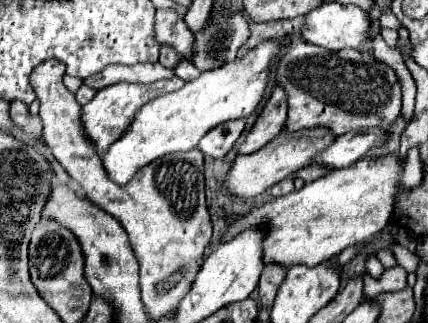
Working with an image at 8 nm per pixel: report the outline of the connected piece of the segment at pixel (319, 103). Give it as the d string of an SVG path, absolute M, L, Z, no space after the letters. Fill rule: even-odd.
M290 43L288 51L276 63L276 75L288 95L288 131L298 131L302 127L316 127L326 125L334 129L336 135L358 127L390 127L400 115L402 108L402 91L398 77L394 71L374 59L372 53L342 49L342 51L328 51L308 43Z

